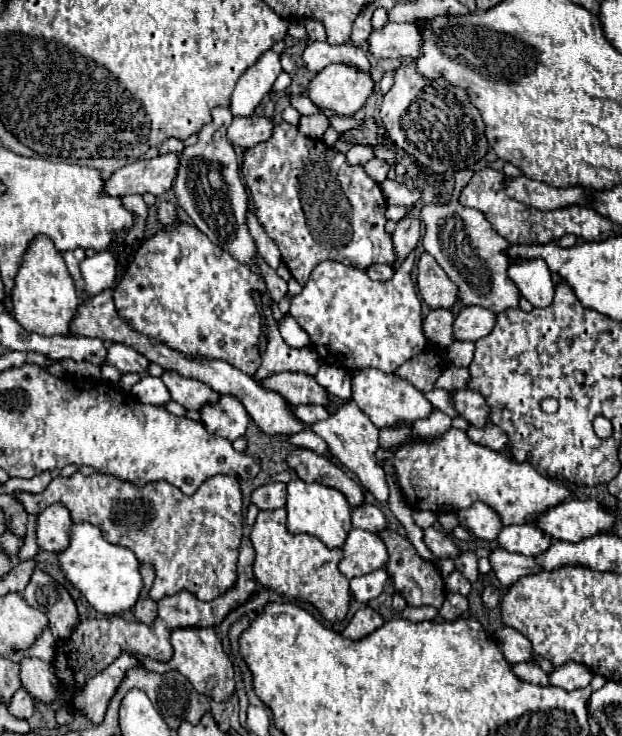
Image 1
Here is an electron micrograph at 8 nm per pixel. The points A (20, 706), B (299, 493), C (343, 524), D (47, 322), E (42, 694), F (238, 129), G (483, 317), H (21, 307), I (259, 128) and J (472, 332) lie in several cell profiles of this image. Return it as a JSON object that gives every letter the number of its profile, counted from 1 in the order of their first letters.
{"A":1,"B":2,"C":2,"D":3,"E":4,"F":5,"G":6,"H":3,"I":5,"J":6}

